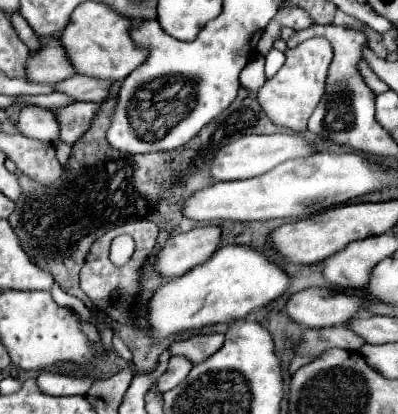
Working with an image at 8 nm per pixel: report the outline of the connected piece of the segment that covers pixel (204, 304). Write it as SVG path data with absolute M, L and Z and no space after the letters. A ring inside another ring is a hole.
M228 244L218 250L208 262L178 276L156 290L148 304L146 320L154 328L154 338L194 330L216 322L246 318L252 310L262 308L280 298L292 284L292 278L272 262L264 252L246 244Z

